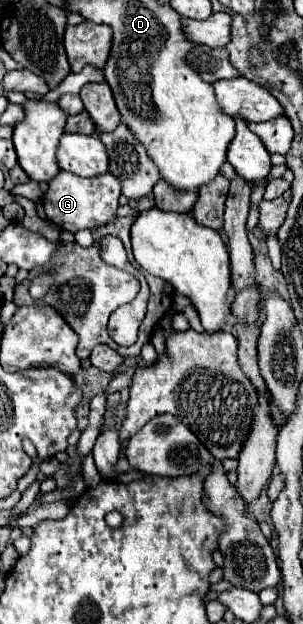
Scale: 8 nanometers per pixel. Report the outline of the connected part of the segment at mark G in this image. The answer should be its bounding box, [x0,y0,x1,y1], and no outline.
[43,171,121,233]

